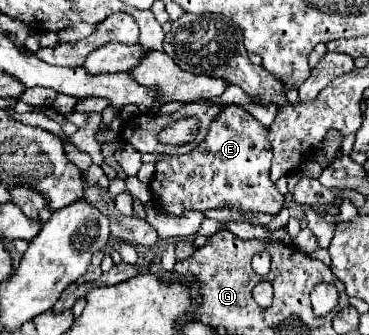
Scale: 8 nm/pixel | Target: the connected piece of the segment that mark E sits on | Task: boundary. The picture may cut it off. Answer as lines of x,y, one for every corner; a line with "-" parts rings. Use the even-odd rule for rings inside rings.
226,105
216,119
210,121
208,133
200,147
184,155
158,155
156,173
150,183
152,197
158,199
158,207
168,215
182,215
196,209
230,207
252,213
280,213
284,197
270,181
272,147
268,129
258,123
240,105
-
198,149
204,149
202,153

